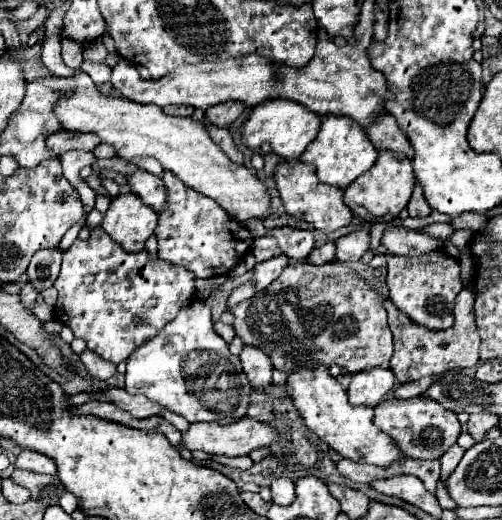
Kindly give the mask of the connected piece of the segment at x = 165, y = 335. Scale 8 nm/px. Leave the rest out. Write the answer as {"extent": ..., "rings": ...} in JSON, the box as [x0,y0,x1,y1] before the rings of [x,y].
{"extent":[126,300,252,424],"rings":[[[198,300],[182,308],[164,330],[134,350],[126,362],[126,390],[130,394],[144,394],[148,400],[184,416],[190,424],[230,424],[246,416],[252,386],[242,370],[240,358],[232,356],[224,338],[216,334],[210,308]]]}

